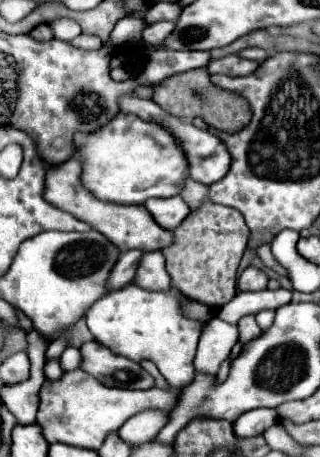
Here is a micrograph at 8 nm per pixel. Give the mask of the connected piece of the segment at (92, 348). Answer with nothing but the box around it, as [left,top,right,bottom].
[80,340,154,388]

